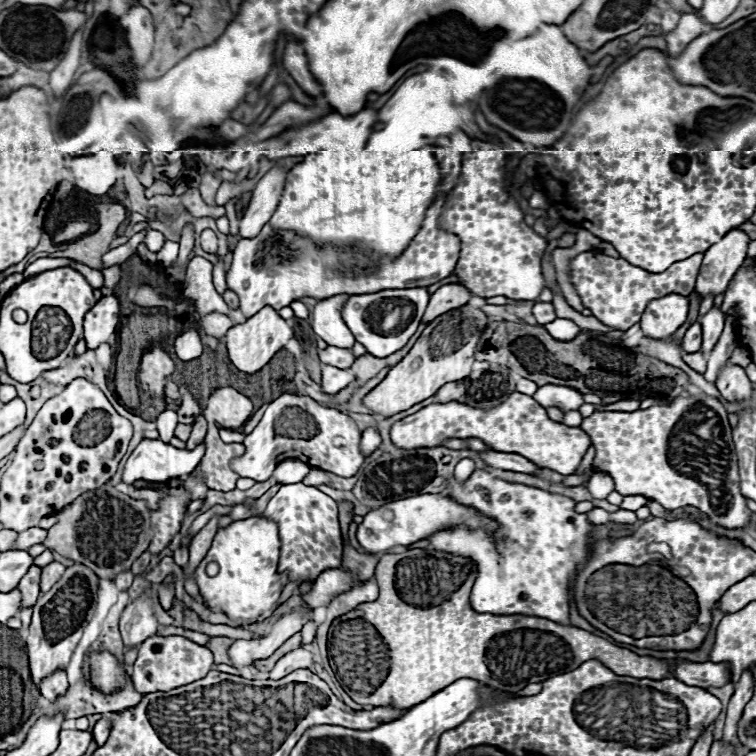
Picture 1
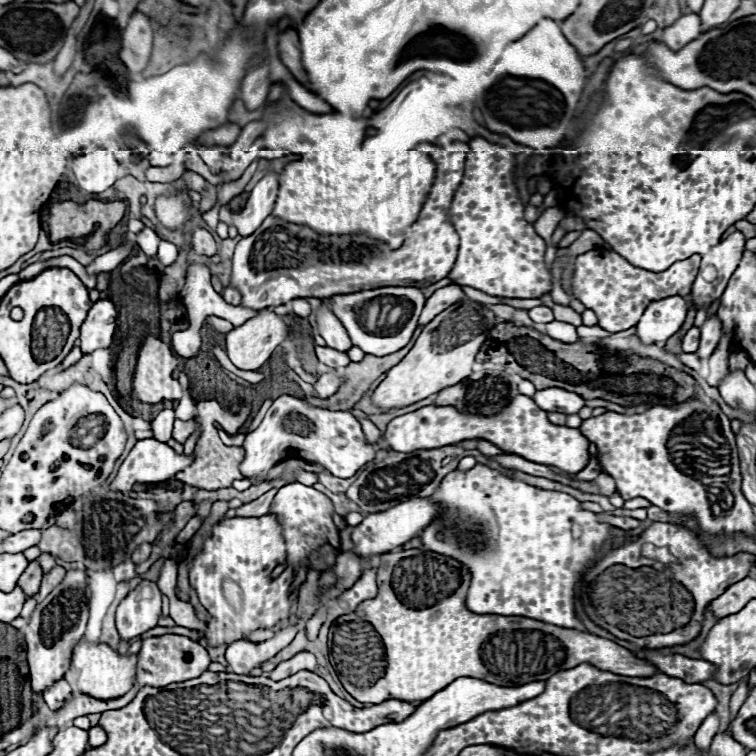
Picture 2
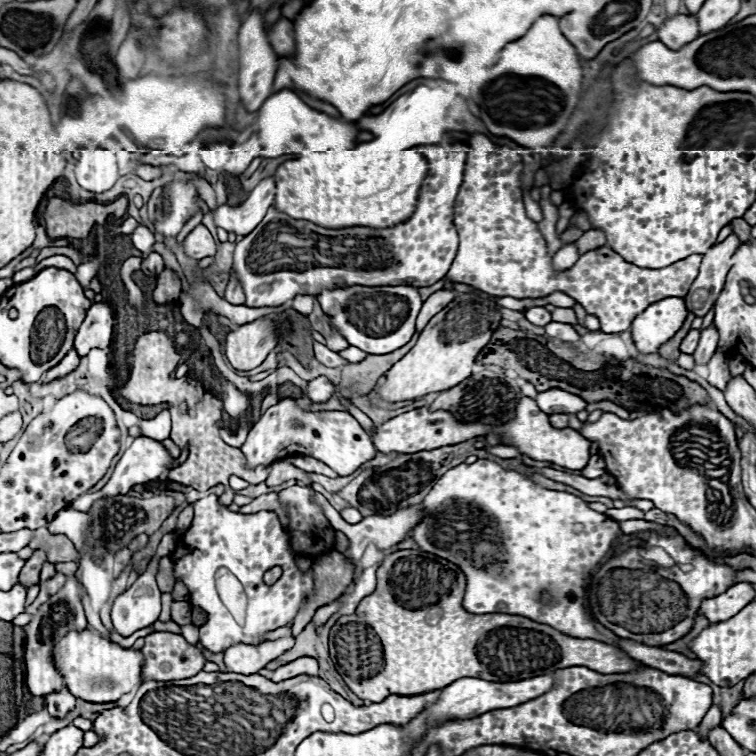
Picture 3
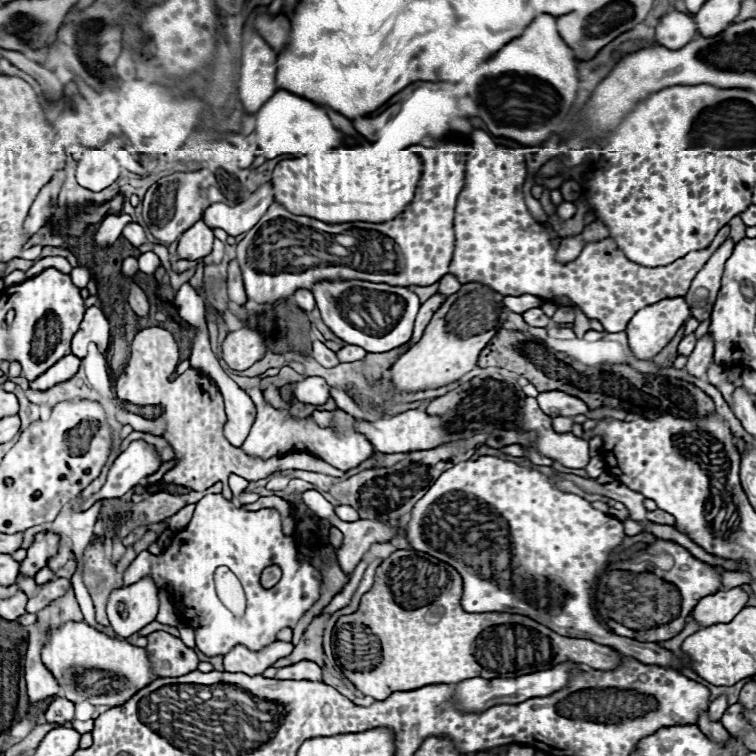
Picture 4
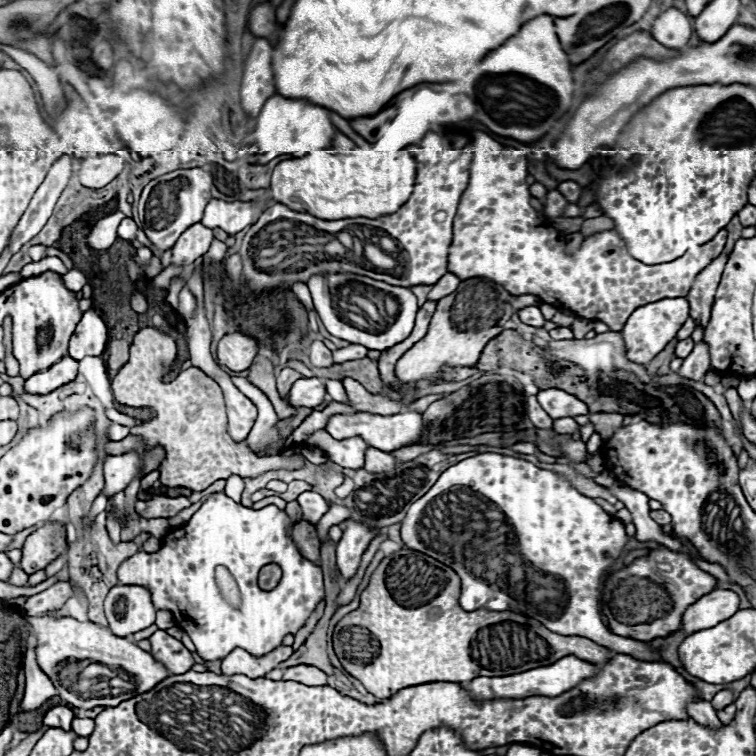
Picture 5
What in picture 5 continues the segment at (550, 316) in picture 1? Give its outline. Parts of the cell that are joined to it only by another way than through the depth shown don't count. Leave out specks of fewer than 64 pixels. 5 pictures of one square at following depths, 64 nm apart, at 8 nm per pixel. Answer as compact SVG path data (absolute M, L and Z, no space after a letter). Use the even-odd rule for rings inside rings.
M528 306L528 308L522 308L522 310L518 310L518 316L520 316L520 320L522 320L524 324L534 326L534 328L542 328L542 326L544 326L544 322L546 322L538 306Z

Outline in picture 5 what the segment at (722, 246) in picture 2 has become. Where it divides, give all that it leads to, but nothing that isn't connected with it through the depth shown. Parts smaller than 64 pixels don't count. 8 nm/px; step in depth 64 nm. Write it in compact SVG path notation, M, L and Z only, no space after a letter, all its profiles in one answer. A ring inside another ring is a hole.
M722 252L718 258L714 258L694 280L686 300L690 302L690 316L700 322L698 326L706 326L710 320L710 310L714 304L714 294L724 270L724 264L728 260L728 254Z

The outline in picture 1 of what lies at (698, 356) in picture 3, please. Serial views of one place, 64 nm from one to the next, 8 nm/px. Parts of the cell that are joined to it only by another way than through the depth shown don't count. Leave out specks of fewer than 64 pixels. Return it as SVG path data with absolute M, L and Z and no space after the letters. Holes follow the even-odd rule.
M712 306L702 316L700 324L702 324L702 332L704 332L704 340L702 340L702 352L704 354L708 354L714 348L714 344L718 342L718 338L722 334L722 328L724 328L724 318L726 318L726 314L716 306Z

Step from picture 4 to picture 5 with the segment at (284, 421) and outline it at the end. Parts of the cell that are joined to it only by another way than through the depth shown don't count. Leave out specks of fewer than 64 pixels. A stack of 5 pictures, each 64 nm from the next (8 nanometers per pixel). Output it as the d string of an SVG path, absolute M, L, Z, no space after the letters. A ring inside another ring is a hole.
M232 378L232 382L238 386L238 390L242 394L246 394L256 406L258 406L258 418L256 424L252 426L246 444L252 452L268 452L268 450L282 450L286 444L286 438L282 438L280 430L276 428L278 424L278 416L270 404L270 400L254 386L250 384L246 378ZM326 430L312 432L304 444L322 450L330 462L352 470L364 466L364 454L370 448L360 436L352 436L350 440L334 440Z

